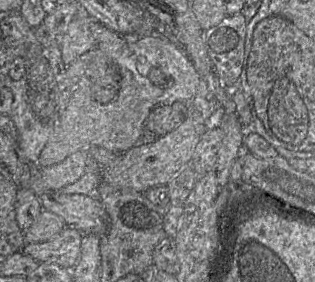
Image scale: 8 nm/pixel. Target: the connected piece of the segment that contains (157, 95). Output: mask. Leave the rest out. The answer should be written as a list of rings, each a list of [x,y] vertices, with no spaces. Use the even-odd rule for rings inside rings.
[[[97,20],[90,23],[90,30],[96,40],[96,48],[103,51],[120,69],[121,84],[118,95],[113,101],[103,105],[93,98],[88,80],[75,83],[64,110],[59,112],[55,109],[53,133],[40,154],[40,167],[56,165],[78,150],[91,147],[103,147],[122,154],[140,144],[143,129],[154,108],[177,101],[189,103],[196,94],[199,75],[186,52],[174,40],[163,34],[152,34],[141,37],[136,42],[128,42],[122,35],[108,29]]]

